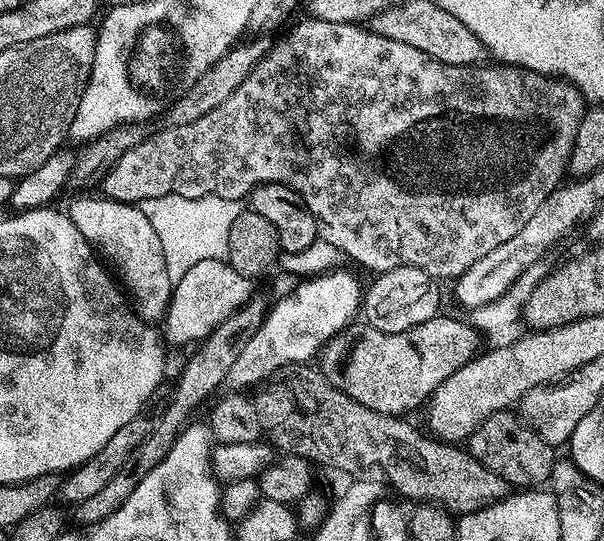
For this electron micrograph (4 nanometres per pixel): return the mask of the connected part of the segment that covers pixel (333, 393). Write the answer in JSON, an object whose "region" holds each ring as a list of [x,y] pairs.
{"region":[[[310,363],[286,366],[269,382],[270,389],[263,388],[263,393],[258,399],[256,397],[257,424],[262,426],[267,438],[270,436],[269,444],[275,450],[292,457],[302,457],[315,466],[327,465],[342,473],[354,473],[350,475],[365,474],[362,473],[365,469],[379,469],[396,490],[411,497],[411,502],[443,505],[456,515],[480,511],[511,495],[512,486],[500,479],[496,471],[488,471],[488,467],[484,467],[484,463],[480,463],[465,448],[430,435],[425,437],[416,426],[406,422],[409,420],[372,411],[372,407],[356,403],[356,399],[352,399],[331,378],[330,382],[320,370],[312,366]]]}

